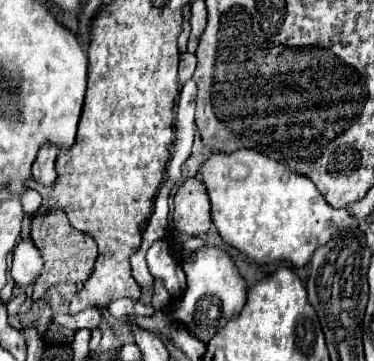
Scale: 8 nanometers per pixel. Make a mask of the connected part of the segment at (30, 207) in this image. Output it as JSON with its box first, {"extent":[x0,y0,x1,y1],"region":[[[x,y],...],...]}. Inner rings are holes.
{"extent":[20,189,42,215],"region":[[[28,189],[20,197],[20,201],[22,201],[22,209],[24,209],[24,213],[32,215],[32,213],[40,207],[40,203],[42,203],[42,195],[40,195],[38,191],[30,191],[30,189]]]}

